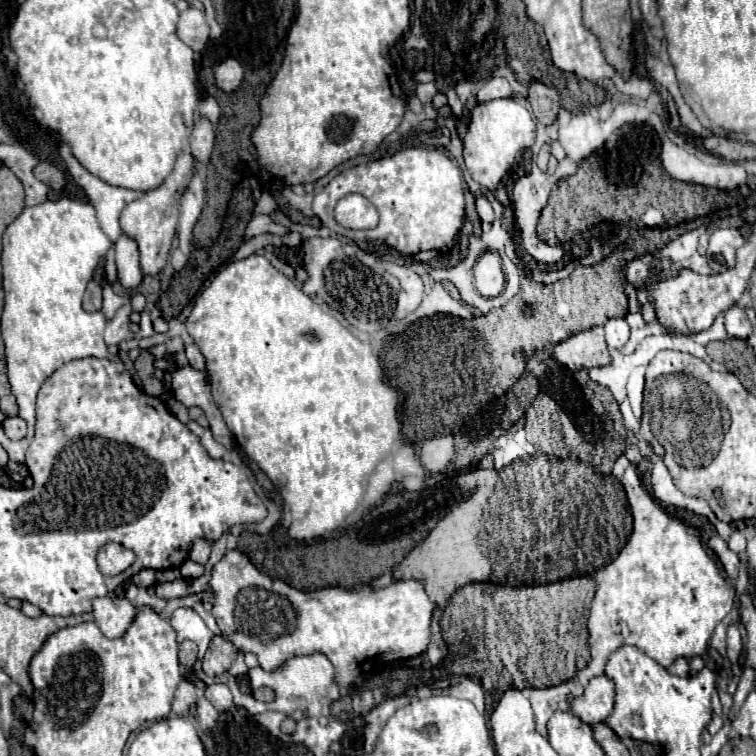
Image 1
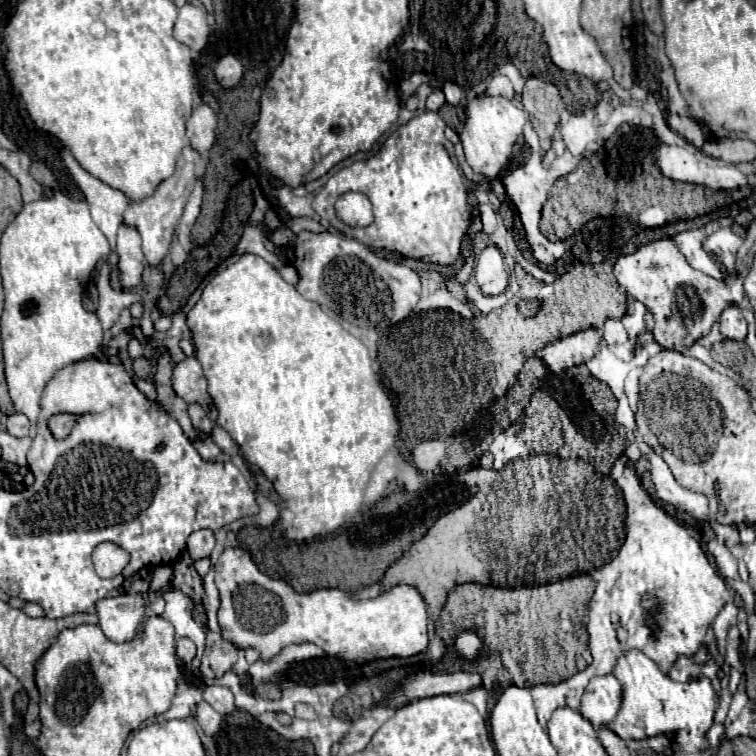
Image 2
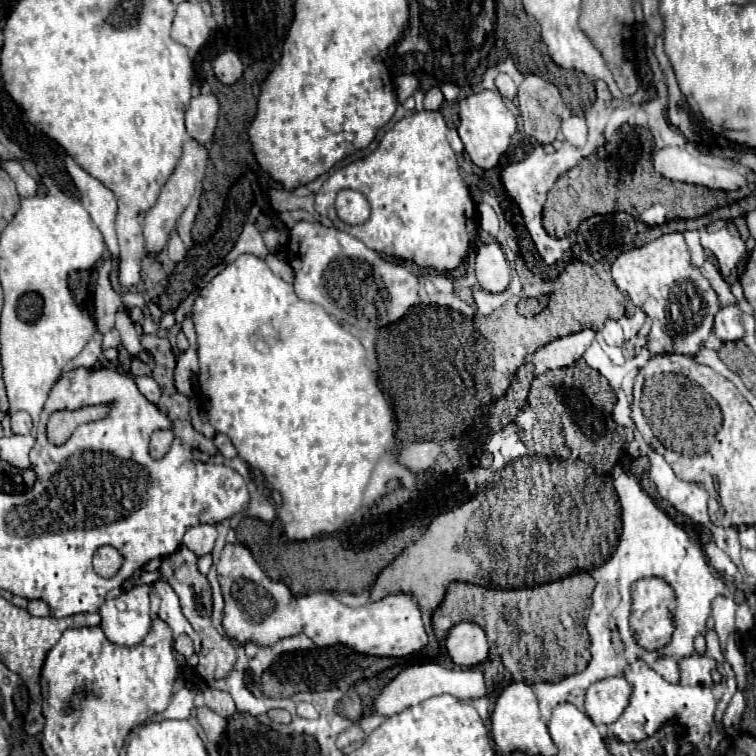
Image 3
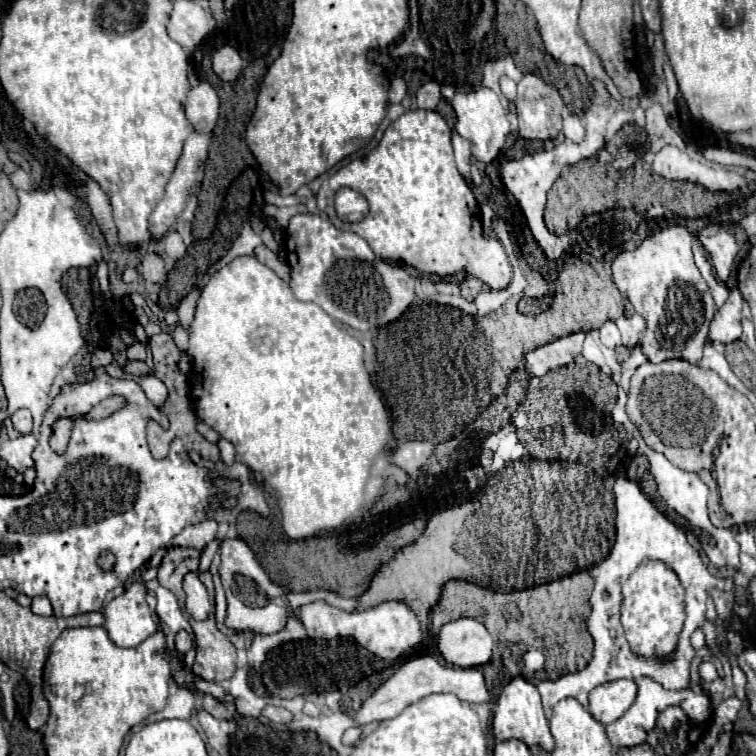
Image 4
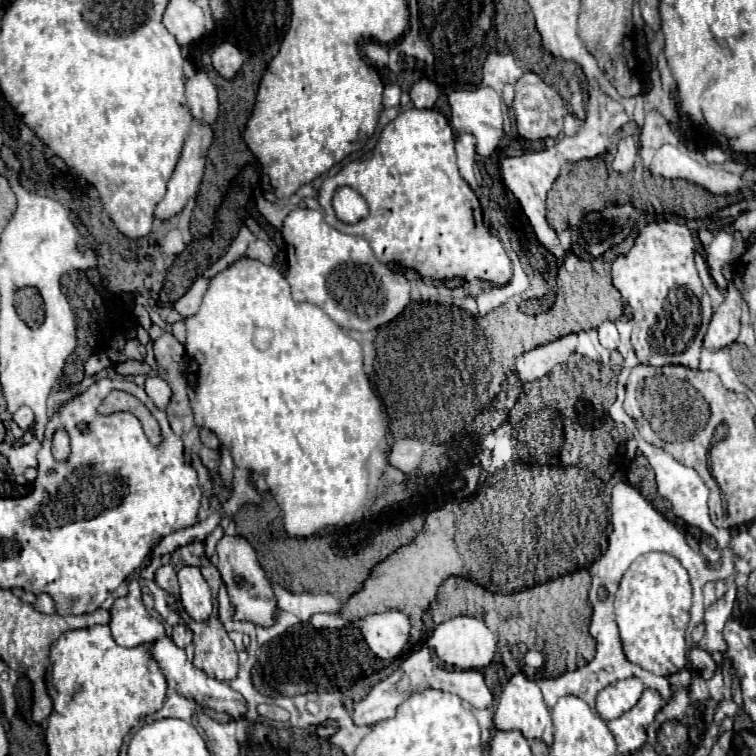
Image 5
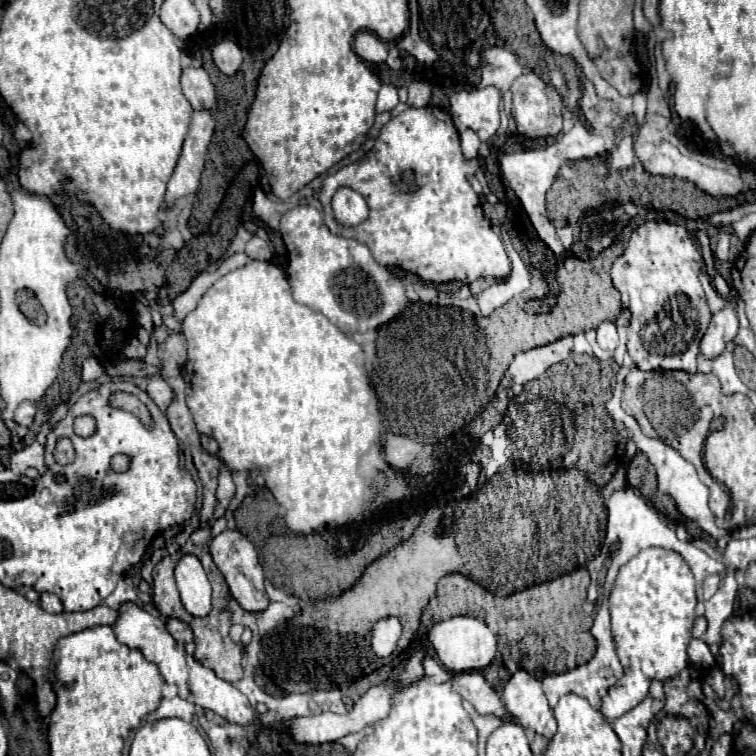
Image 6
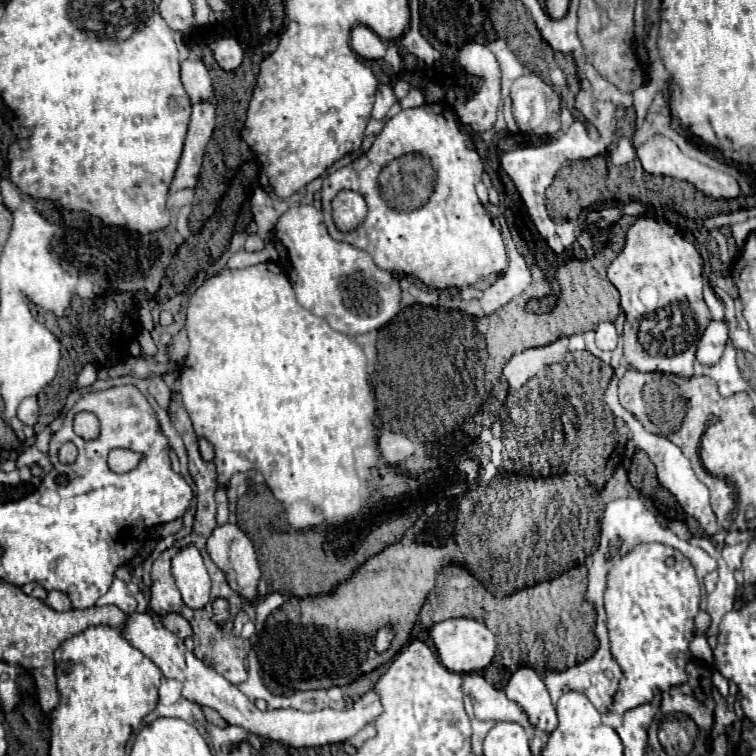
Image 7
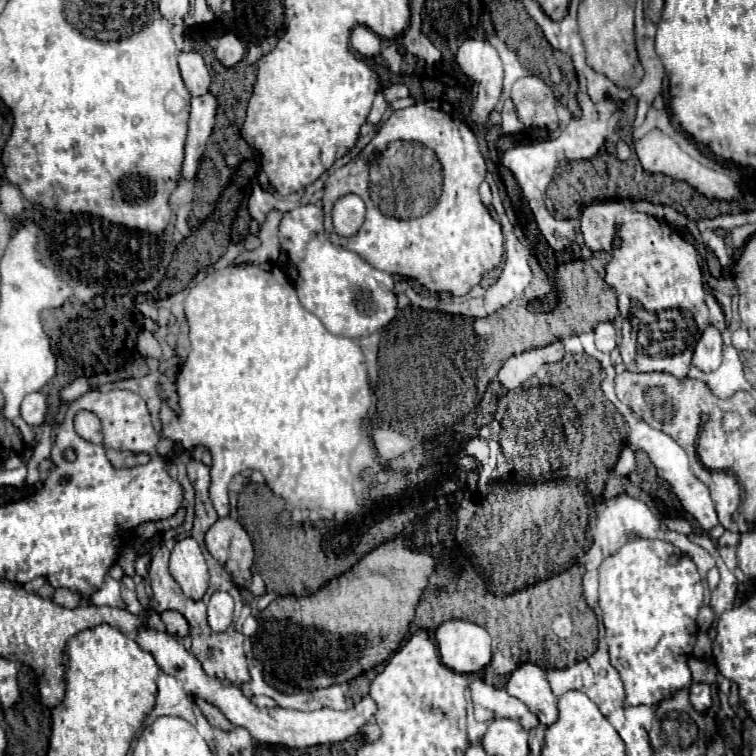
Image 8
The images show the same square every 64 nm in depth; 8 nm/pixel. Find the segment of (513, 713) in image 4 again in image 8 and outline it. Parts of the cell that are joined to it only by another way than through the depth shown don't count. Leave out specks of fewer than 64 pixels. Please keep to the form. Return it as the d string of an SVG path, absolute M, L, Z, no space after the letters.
M526 662L516 672L512 672L506 692L518 700L522 700L532 714L538 716L540 724L550 728L558 720L556 710L556 698L550 690L550 684L546 680L546 672L538 666Z

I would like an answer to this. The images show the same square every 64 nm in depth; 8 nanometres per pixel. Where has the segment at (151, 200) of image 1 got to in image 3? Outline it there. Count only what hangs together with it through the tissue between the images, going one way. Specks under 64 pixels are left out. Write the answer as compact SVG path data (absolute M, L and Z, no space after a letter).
M188 140L184 144L184 150L182 150L182 158L176 166L176 170L172 172L172 176L168 178L168 182L164 184L164 188L160 190L158 194L158 200L156 204L144 214L144 224L142 224L142 232L144 232L144 240L146 240L146 252L156 256L164 250L164 246L168 244L168 238L170 238L170 232L172 228L176 226L180 214L184 212L184 208L188 206L188 202L192 200L192 194L196 190L196 184L198 184L198 168L200 168L200 182L204 178L204 170L206 170L206 162L208 162L208 152L204 146L196 144L194 140Z

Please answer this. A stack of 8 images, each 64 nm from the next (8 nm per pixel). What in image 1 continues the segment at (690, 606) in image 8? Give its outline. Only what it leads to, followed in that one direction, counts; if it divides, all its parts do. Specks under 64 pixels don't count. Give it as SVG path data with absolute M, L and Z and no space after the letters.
M596 676L586 686L584 694L570 700L572 712L584 722L584 724L598 724L604 722L612 708L614 708L614 688L612 682L606 676Z

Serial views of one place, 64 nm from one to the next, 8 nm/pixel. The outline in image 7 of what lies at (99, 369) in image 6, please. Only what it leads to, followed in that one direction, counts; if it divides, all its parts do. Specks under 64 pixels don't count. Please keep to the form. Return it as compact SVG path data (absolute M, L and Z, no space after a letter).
M88 362L88 364L84 364L84 368L82 368L82 372L78 374L78 380L76 380L76 386L78 388L84 388L84 386L90 386L94 380L98 378L98 368L96 368L96 364L92 364L92 362Z

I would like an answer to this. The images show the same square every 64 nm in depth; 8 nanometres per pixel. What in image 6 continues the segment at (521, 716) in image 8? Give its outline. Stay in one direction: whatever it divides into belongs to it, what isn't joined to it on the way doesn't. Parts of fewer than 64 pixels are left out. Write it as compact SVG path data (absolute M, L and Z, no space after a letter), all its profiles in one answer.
M480 672L454 674L452 690L458 692L464 700L468 700L476 708L476 712L506 718L506 710L500 696L490 688L490 684L484 680Z

